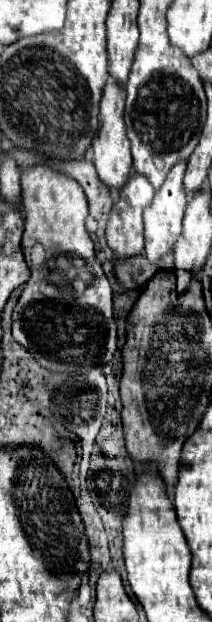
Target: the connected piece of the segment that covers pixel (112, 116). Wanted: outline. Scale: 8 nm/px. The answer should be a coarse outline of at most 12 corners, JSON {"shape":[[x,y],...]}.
{"shape":[[107,80],[93,140],[99,178],[121,188],[131,176],[125,90]]}

